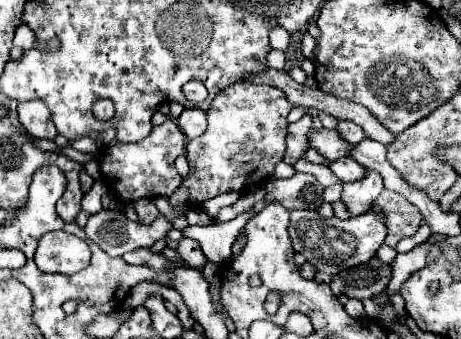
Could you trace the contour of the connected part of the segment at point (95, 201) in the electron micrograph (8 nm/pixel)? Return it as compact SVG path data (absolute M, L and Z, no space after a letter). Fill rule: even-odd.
M95 180L95 184L93 184L93 188L83 196L83 210L87 212L87 214L97 214L99 210L101 210L101 194L105 192L107 188L105 188L105 182L103 180Z

